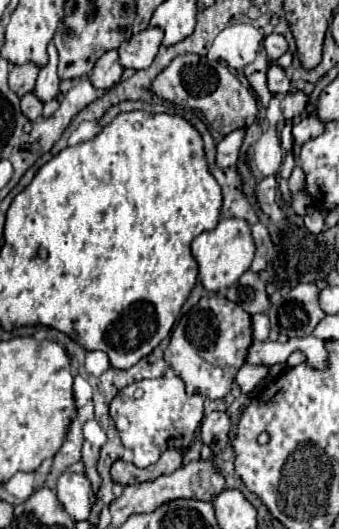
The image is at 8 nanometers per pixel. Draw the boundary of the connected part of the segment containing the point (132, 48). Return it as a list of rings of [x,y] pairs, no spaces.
[[[149,27],[137,35],[133,35],[129,41],[125,41],[119,47],[119,63],[125,69],[149,69],[153,63],[157,49],[163,41],[163,33],[157,27]]]

